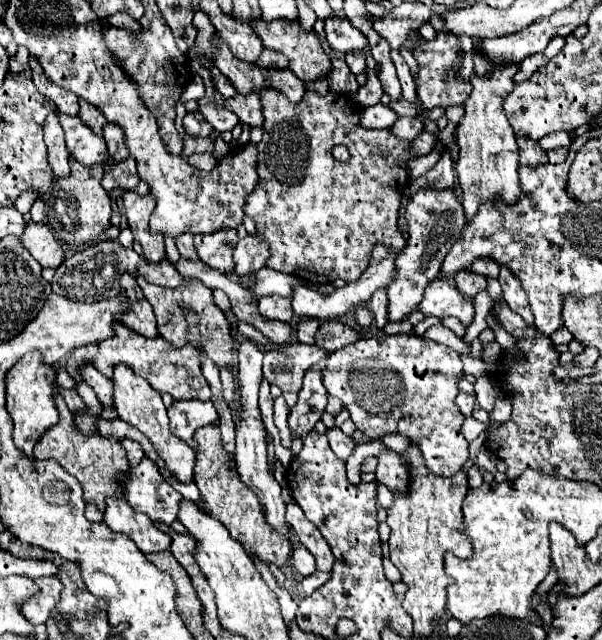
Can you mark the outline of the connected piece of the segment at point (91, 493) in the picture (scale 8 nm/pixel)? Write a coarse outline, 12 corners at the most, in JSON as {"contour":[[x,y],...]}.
{"contour":[[57,384],[59,422],[37,442],[39,460],[59,462],[103,512],[129,470],[121,442],[77,436]]}

